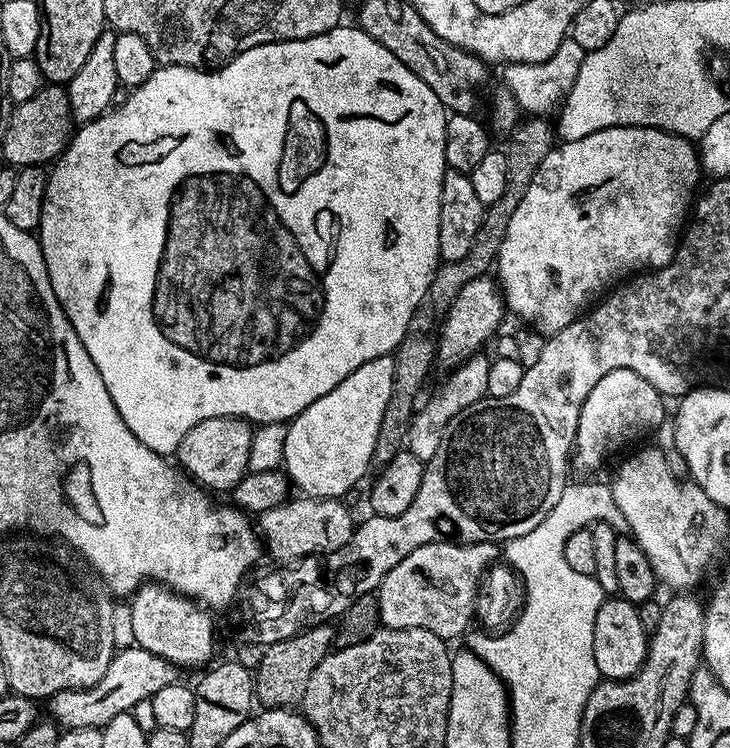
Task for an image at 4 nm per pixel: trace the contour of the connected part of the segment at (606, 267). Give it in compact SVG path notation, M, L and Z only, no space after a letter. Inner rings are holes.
M607 128L594 134L586 134L586 138L565 140L559 146L553 147L552 153L542 162L542 166L534 174L534 182L522 194L522 202L518 202L518 210L510 214L510 222L506 226L506 234L502 238L502 246L496 255L494 276L500 285L500 290L509 313L512 312L527 327L550 337L558 330L574 323L578 317L589 311L607 293L615 289L625 278L633 274L647 273L649 270L664 268L676 254L682 229L690 216L694 204L692 191L702 177L700 154L697 145L689 137L676 136L672 132L664 132L660 128Z

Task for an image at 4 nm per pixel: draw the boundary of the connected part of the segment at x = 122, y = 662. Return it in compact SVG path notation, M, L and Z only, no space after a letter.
M121 648L115 653L106 666L106 674L94 686L89 688L71 688L58 690L47 697L46 704L52 713L51 719L61 729L70 728L99 728L102 729L112 718L124 713L131 713L132 708L142 699L151 700L162 686L175 684L178 672L171 664L167 664L158 654L150 654L145 648Z

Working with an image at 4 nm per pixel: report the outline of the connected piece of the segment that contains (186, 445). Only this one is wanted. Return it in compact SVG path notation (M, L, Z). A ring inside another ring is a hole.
M236 416L206 418L206 422L198 422L198 426L190 426L190 430L186 430L186 438L182 438L178 450L174 453L175 459L179 467L205 489L213 493L231 493L235 485L249 473L253 431L253 425Z

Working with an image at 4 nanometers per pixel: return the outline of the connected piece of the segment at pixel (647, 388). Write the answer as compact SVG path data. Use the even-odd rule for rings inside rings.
M614 370L606 374L590 390L586 402L582 406L582 414L578 418L578 430L574 445L574 464L584 474L592 474L595 468L604 464L604 459L611 452L624 448L635 442L639 436L652 432L664 420L665 397L660 395L646 378L634 374L634 370Z

